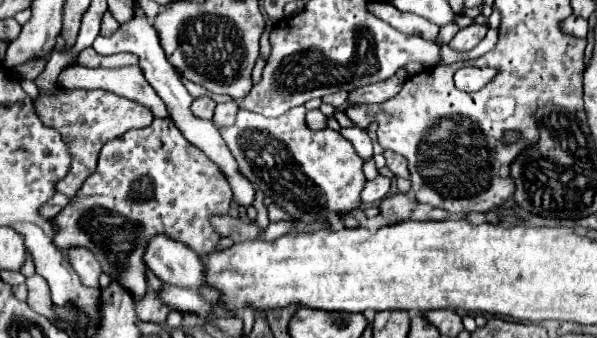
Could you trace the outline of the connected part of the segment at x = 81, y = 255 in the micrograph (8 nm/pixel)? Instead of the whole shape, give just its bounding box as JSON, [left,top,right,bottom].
[68,248,100,286]

